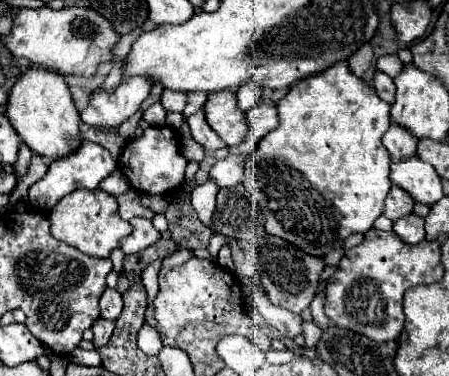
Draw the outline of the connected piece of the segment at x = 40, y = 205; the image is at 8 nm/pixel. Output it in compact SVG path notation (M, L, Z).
M85 140L81 144L81 150L77 150L77 154L73 154L73 158L61 158L61 162L51 162L49 164L49 170L47 170L45 178L41 178L37 184L31 186L31 190L29 190L29 202L31 202L33 210L47 212L63 196L71 194L77 188L87 188L87 190L99 188L99 182L105 180L115 170L117 170L117 162L113 160L111 152L107 148L103 148L103 146L93 146L93 142Z

